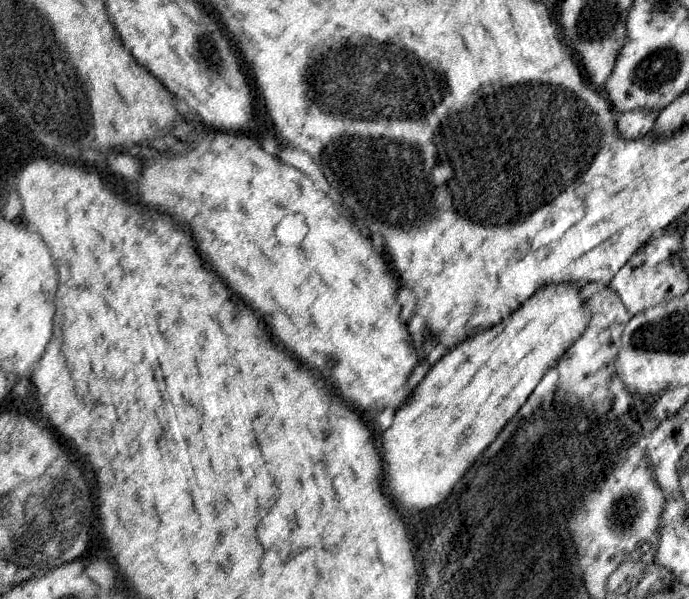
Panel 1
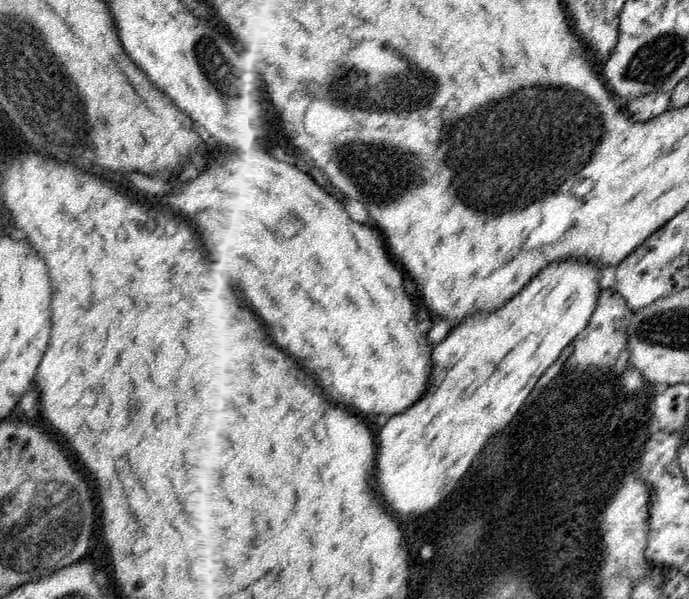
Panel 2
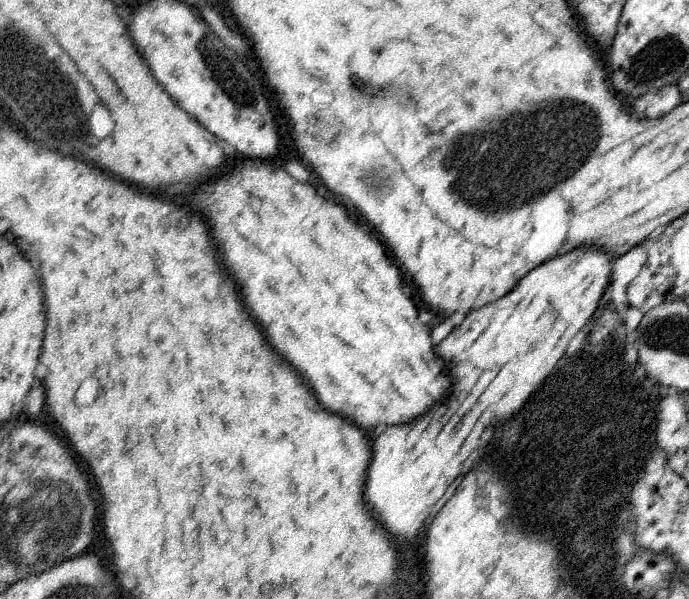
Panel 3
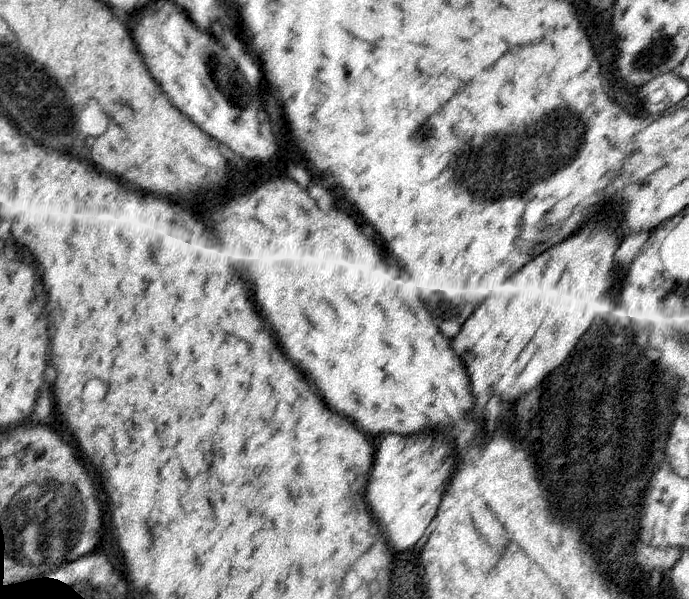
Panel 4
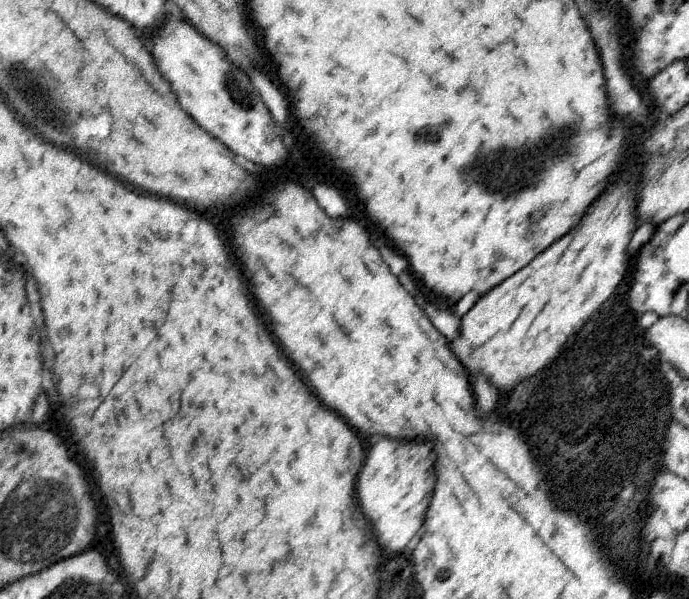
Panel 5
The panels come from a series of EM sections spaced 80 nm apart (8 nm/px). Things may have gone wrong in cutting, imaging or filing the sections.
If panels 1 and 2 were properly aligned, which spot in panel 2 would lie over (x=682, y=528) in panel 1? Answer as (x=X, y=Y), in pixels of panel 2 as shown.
(x=683, y=523)

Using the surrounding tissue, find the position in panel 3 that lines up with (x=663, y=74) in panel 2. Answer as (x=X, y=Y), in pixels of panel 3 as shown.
(x=662, y=79)

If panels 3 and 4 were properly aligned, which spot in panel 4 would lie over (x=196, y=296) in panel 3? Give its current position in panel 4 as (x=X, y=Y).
(x=202, y=297)

